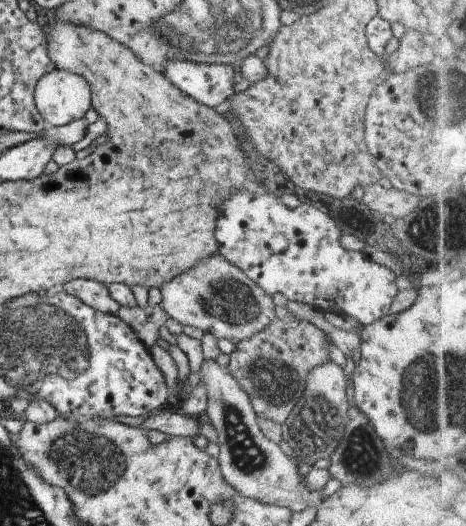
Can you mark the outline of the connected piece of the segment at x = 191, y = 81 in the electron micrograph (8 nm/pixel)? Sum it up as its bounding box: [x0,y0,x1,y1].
[162,61,237,108]

